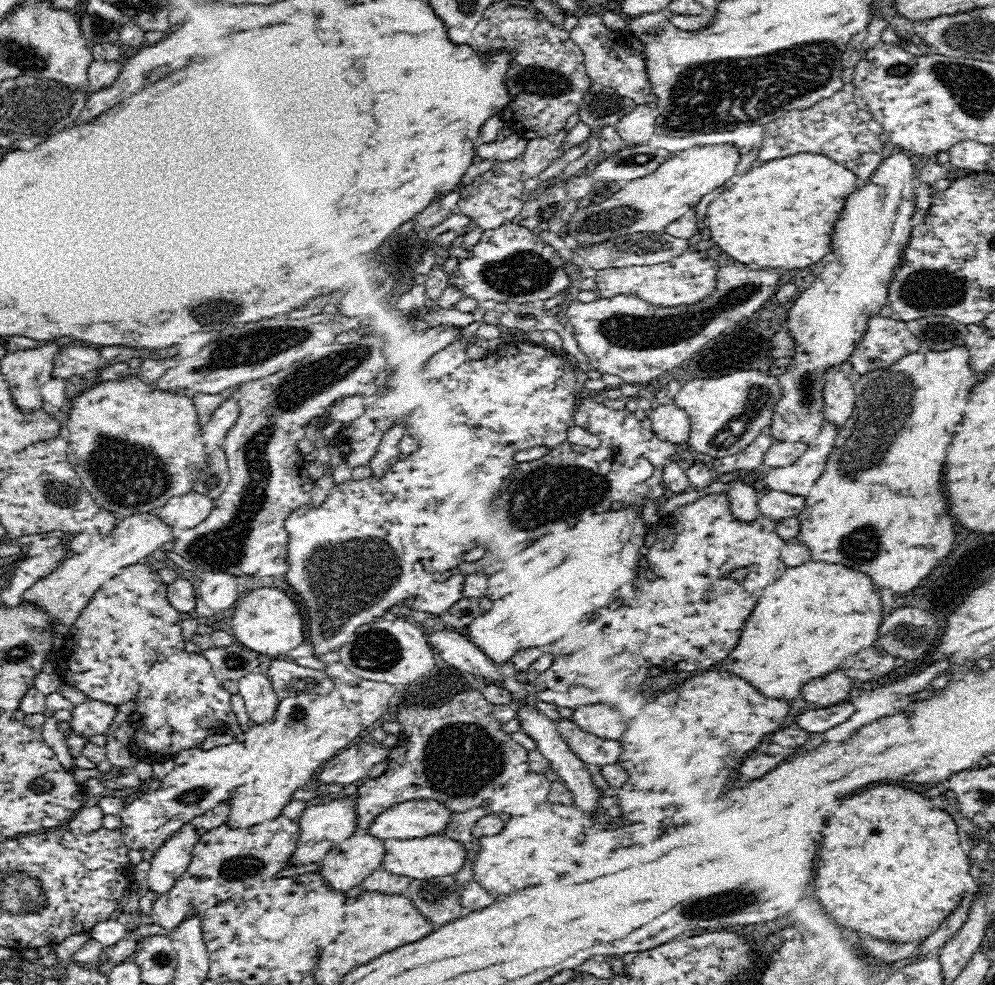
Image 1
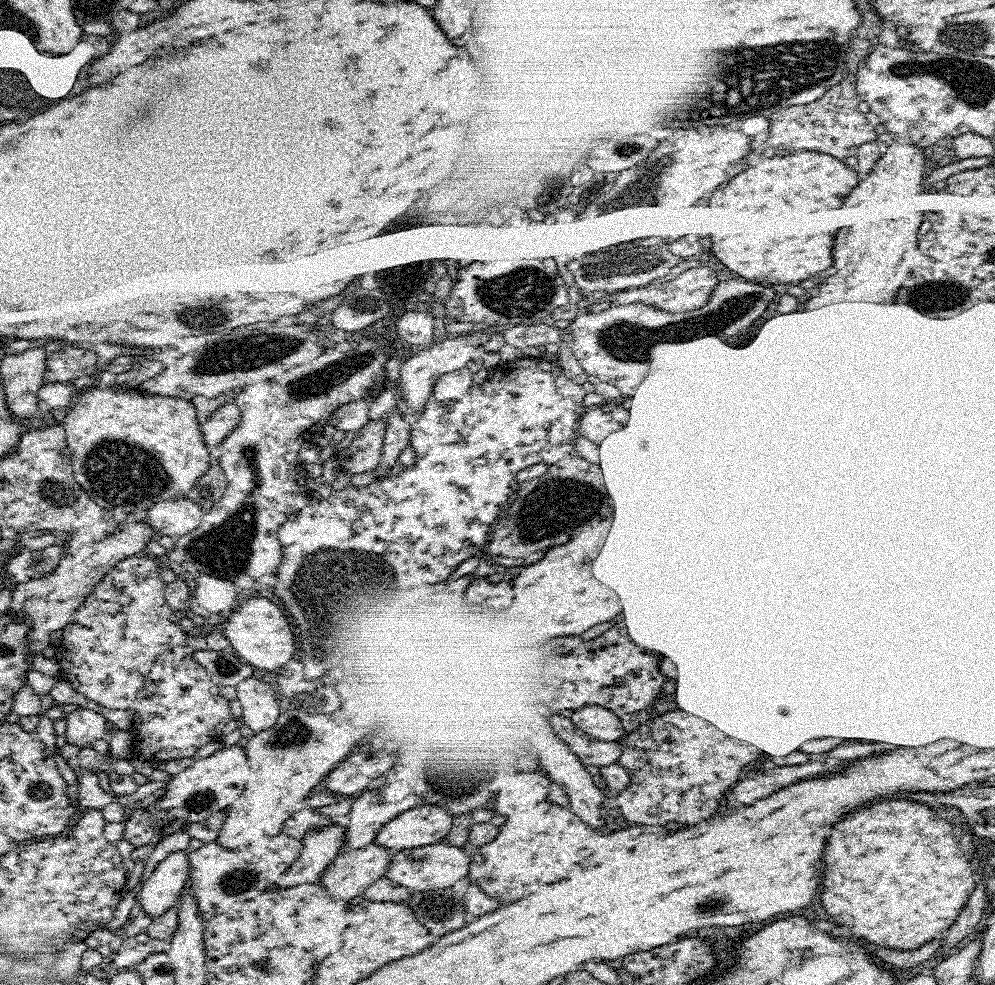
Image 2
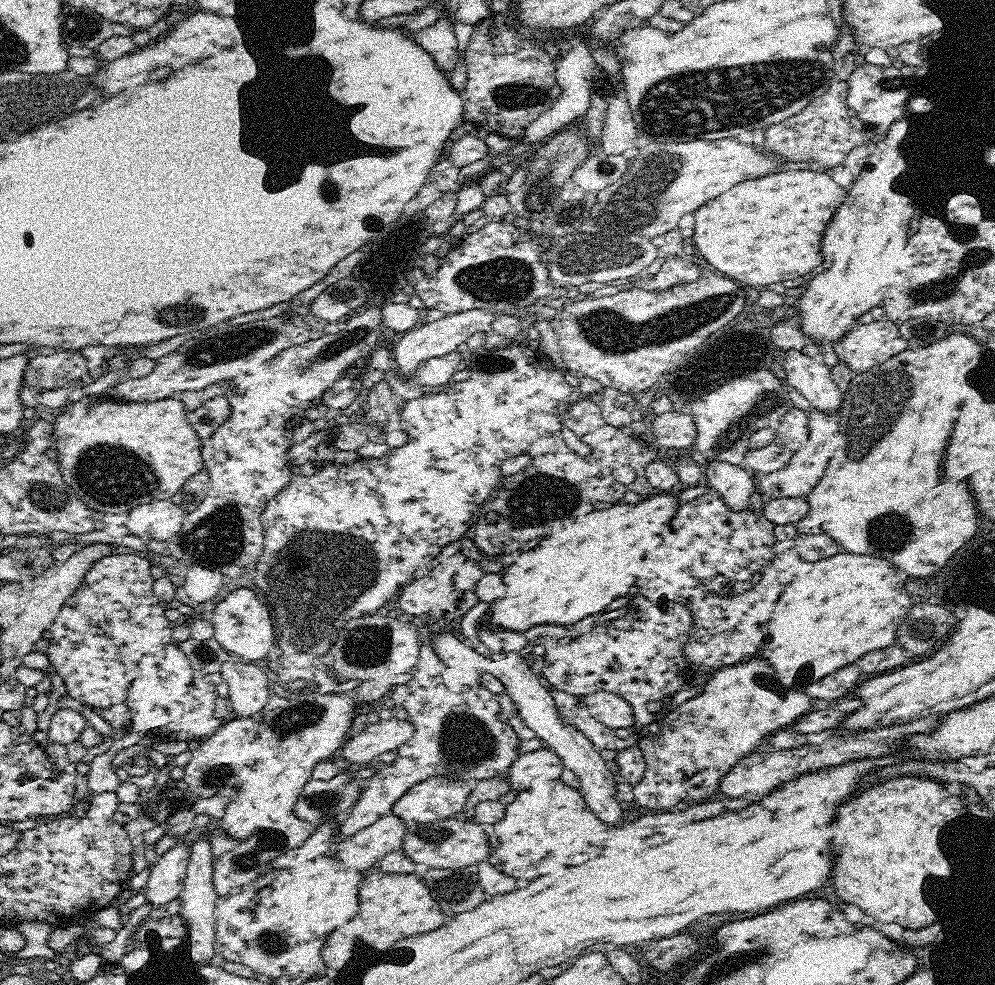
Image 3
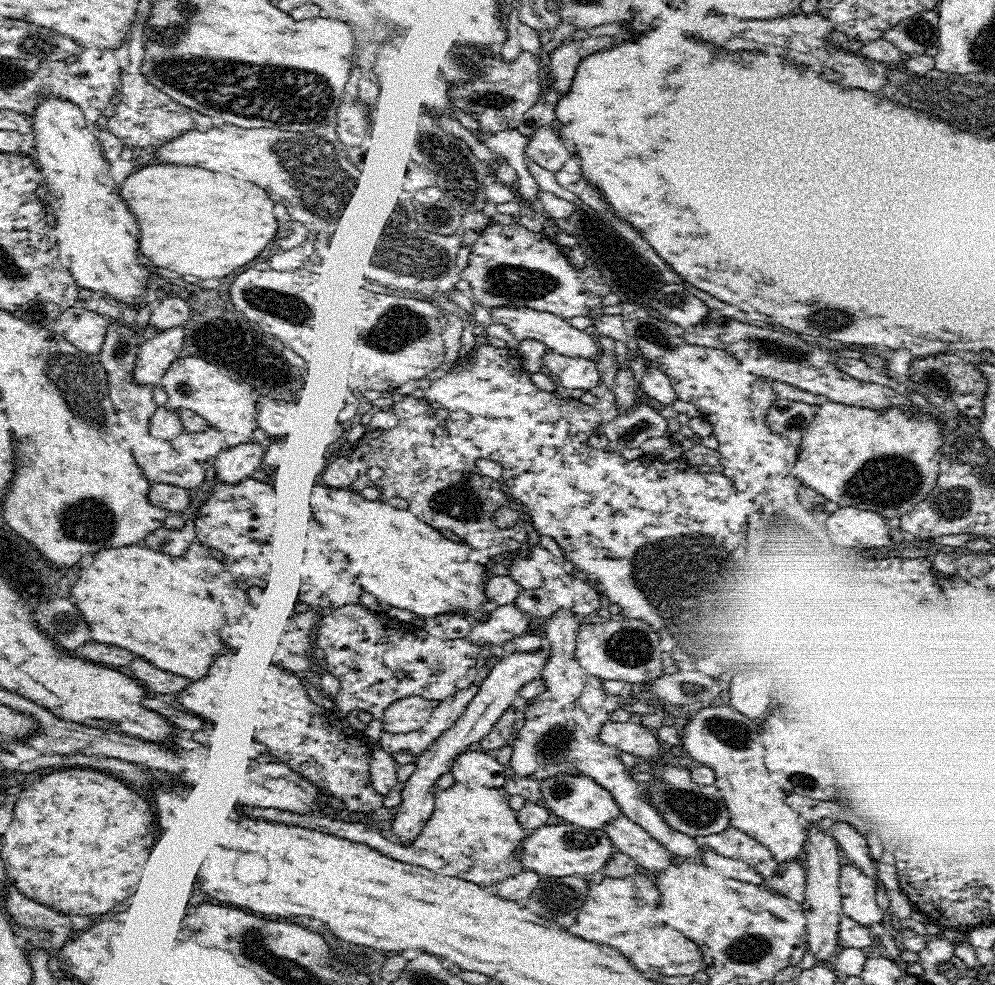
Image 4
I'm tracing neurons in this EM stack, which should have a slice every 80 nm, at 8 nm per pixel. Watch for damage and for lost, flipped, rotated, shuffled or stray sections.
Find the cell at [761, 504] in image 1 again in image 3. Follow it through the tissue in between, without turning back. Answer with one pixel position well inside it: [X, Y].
[786, 511]

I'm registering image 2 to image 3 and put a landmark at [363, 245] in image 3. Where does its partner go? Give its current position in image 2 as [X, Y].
[374, 228]

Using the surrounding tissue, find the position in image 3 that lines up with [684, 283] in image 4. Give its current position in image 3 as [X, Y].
[322, 279]

